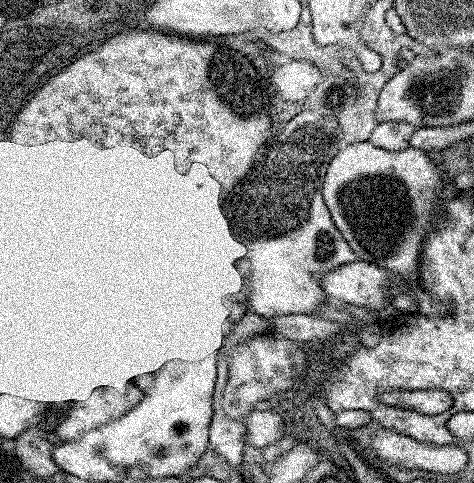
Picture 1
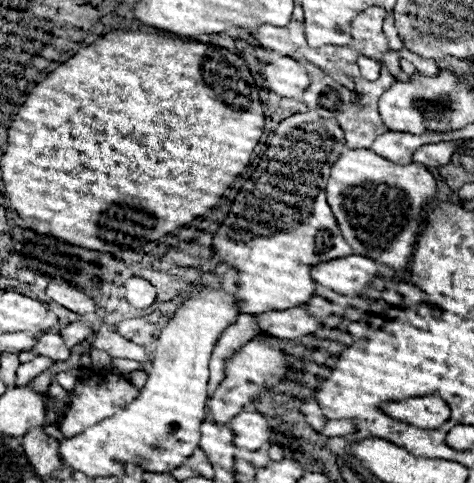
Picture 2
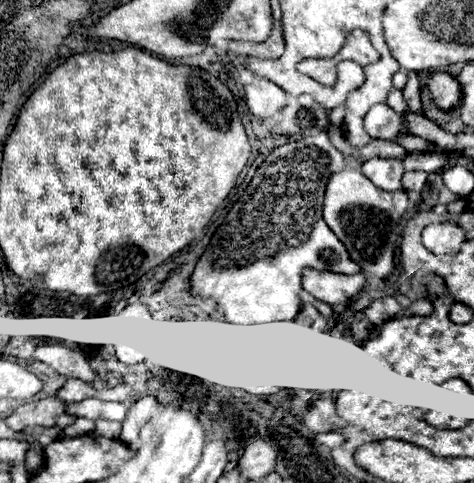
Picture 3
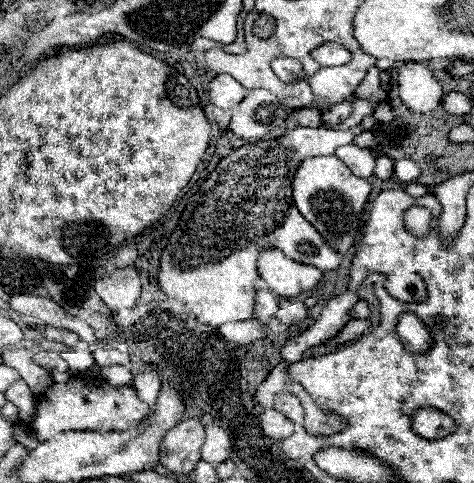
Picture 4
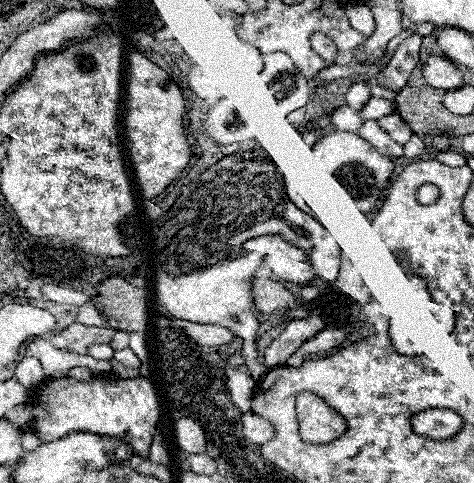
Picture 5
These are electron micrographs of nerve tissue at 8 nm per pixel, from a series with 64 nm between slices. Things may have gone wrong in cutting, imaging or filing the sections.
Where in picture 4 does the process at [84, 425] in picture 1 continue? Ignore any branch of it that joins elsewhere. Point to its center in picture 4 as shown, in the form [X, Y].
[85, 404]

